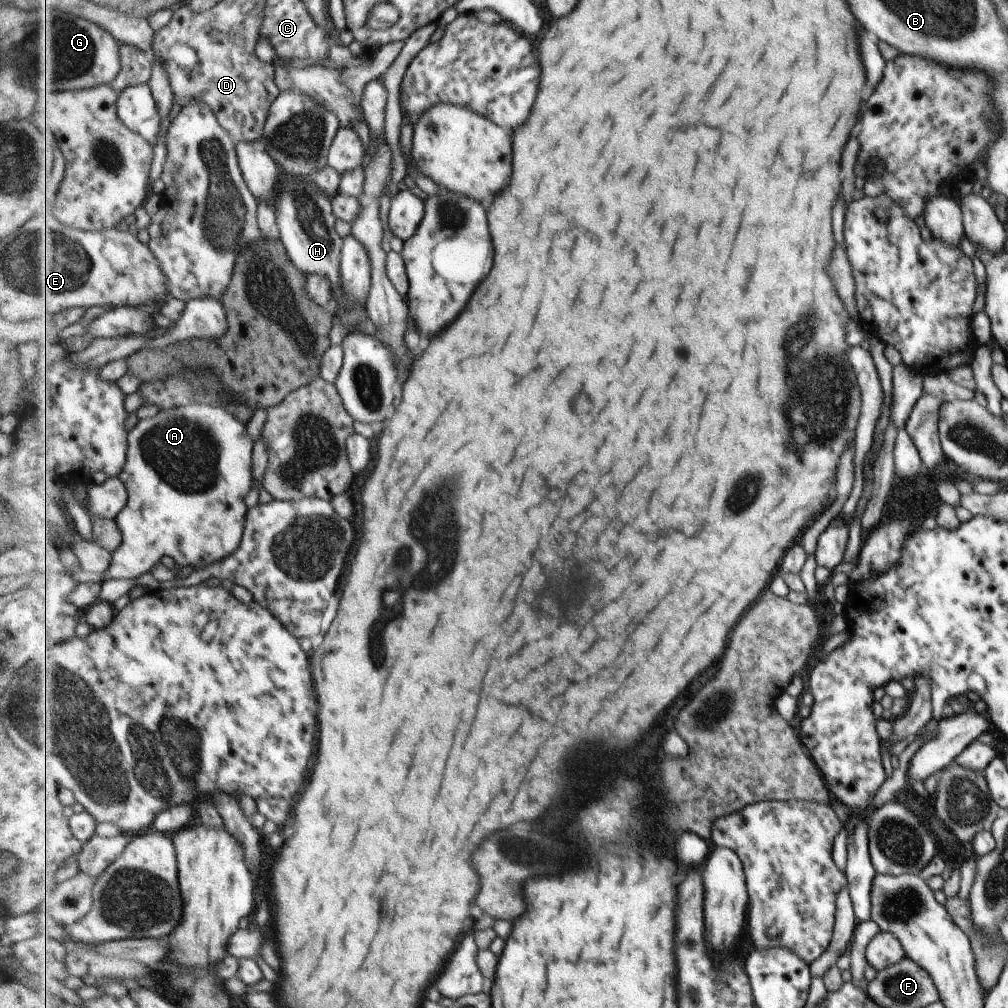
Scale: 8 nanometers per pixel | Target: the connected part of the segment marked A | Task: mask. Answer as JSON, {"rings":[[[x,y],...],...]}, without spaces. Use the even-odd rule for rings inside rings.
{"rings":[[[198,402],[197,404],[188,404],[182,408],[172,408],[172,410],[162,410],[153,418],[139,420],[136,427],[129,434],[129,454],[128,462],[123,474],[119,477],[126,482],[129,487],[128,507],[120,514],[117,519],[120,530],[124,536],[124,544],[113,553],[113,562],[110,569],[105,573],[105,580],[134,580],[142,574],[153,573],[154,568],[162,563],[164,556],[170,556],[175,560],[176,565],[183,568],[193,566],[198,568],[208,568],[212,564],[217,564],[236,554],[236,550],[242,546],[244,532],[246,531],[246,522],[248,521],[249,509],[246,506],[246,496],[254,488],[256,480],[255,468],[255,443],[248,432],[247,424],[234,412],[230,412],[226,406],[206,404]]]}

